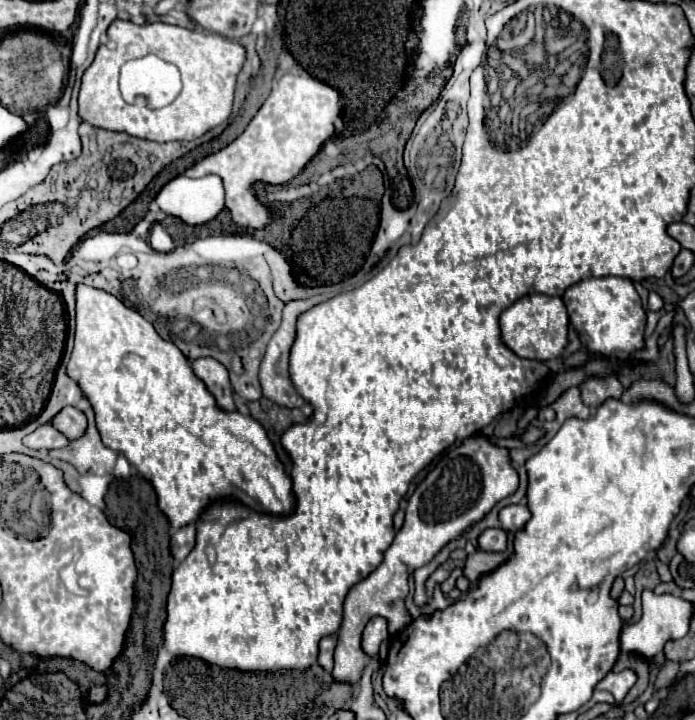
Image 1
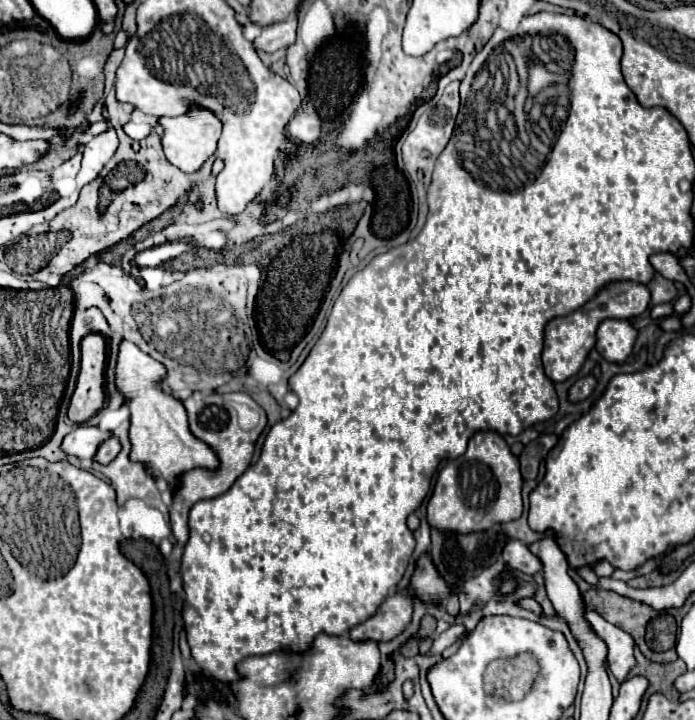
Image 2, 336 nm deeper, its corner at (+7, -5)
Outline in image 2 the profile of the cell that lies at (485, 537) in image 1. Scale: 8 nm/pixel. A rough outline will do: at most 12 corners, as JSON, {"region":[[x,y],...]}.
{"region":[[509,541],[501,557],[509,567],[533,575],[539,559],[521,541]]}

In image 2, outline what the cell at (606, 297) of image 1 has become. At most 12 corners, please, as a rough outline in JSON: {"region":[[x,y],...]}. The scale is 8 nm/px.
{"region":[[625,319],[597,327],[595,349],[621,363],[633,349],[637,329]]}

